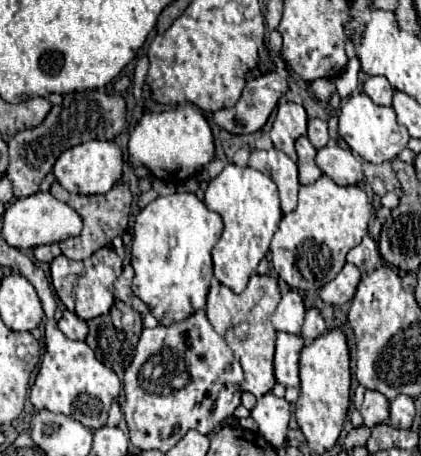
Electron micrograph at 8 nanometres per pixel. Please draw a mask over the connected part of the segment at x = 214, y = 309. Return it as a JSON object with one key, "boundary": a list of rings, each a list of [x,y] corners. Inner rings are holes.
{"boundary":[[[253,273],[249,279],[249,285],[243,293],[233,293],[229,287],[221,283],[213,283],[207,295],[207,319],[213,325],[217,333],[225,337],[229,347],[233,349],[233,355],[239,359],[245,381],[241,383],[243,391],[253,393],[255,397],[263,397],[269,393],[275,385],[273,375],[273,358],[275,353],[276,331],[271,325],[271,315],[279,303],[279,283],[275,277]]]}

